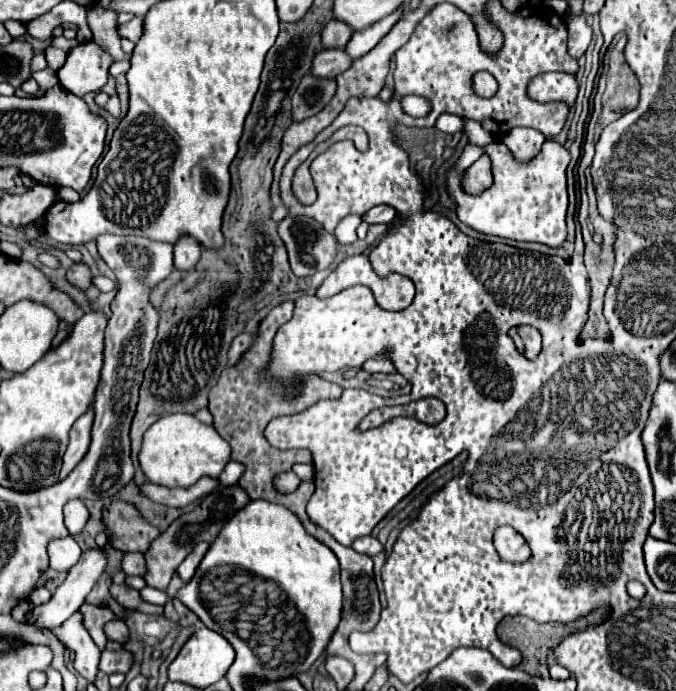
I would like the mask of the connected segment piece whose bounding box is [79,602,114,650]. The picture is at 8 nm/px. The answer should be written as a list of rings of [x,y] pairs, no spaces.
[[[84,602],[79,611],[83,614],[84,628],[88,630],[88,634],[92,634],[90,638],[96,642],[96,646],[100,650],[104,650],[106,636],[104,636],[102,626],[114,618],[114,612],[108,606],[95,606],[90,602]]]

